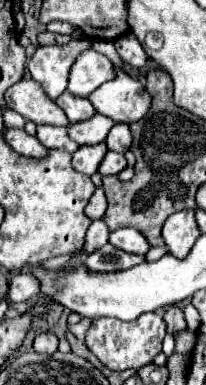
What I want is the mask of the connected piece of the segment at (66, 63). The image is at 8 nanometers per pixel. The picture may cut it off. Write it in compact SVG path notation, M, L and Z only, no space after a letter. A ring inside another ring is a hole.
M84 37L78 41L70 41L66 45L38 47L28 63L28 71L34 81L42 83L42 89L50 99L58 99L66 91L68 73L76 57L90 47L92 43Z

